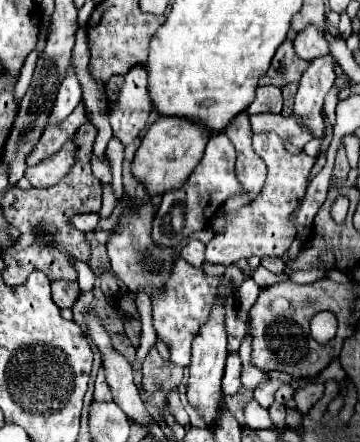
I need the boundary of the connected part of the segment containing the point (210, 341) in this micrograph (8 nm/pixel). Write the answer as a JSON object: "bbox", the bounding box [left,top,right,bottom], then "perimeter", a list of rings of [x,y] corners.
{"bbox":[187,265,245,425],"perimeter":[[[231,265],[225,269],[225,273],[221,277],[221,285],[219,285],[219,297],[209,313],[209,319],[205,321],[205,325],[193,339],[193,355],[191,355],[191,365],[189,365],[191,377],[187,383],[187,399],[193,407],[197,407],[201,411],[201,417],[207,421],[207,425],[211,425],[217,419],[217,409],[221,403],[221,377],[223,377],[225,359],[227,359],[227,333],[225,333],[227,299],[229,299],[229,295],[233,295],[237,291],[237,287],[243,283],[243,279],[245,279],[245,275],[241,273],[239,267]]]}

